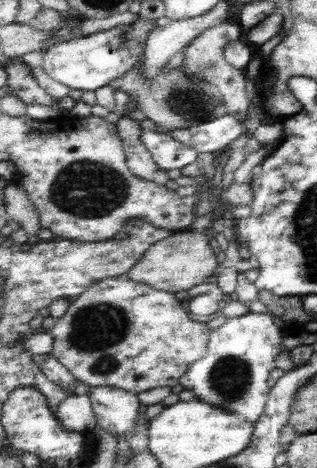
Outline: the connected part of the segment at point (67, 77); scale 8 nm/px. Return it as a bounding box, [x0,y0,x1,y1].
[42,18,156,91]

